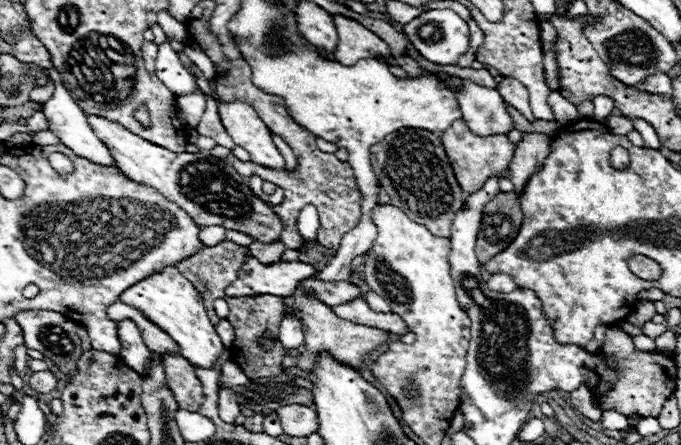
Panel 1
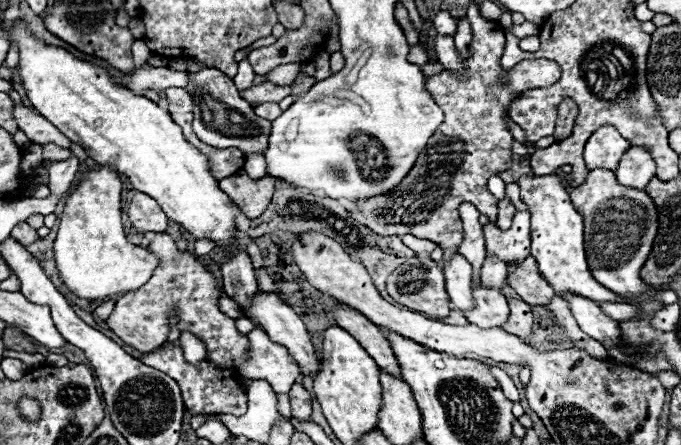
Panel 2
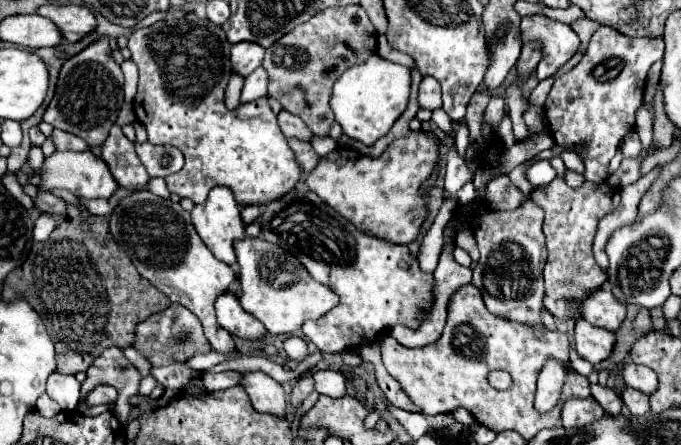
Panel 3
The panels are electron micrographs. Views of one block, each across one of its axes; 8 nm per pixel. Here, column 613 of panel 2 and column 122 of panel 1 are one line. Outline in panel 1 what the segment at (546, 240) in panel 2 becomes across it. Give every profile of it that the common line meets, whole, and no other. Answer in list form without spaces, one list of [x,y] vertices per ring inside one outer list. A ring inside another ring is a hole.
[[[166,266],[162,272],[136,282],[128,290],[124,290],[124,294],[120,294],[120,300],[140,310],[150,322],[170,334],[172,340],[176,340],[176,344],[180,346],[182,356],[192,362],[192,366],[212,366],[224,348],[212,322],[208,320],[202,296],[192,286],[192,282],[186,280],[174,266]]]

